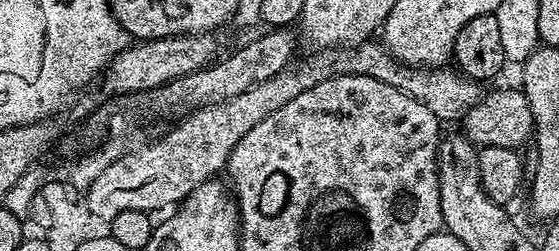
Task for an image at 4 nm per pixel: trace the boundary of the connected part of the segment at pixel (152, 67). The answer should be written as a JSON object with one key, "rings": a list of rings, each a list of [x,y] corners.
{"rings":[[[205,31],[192,36],[169,36],[131,43],[106,69],[104,81],[106,80],[107,90],[114,92],[115,97],[145,94],[170,80],[205,68],[219,55],[218,44],[210,36],[213,35]]]}

